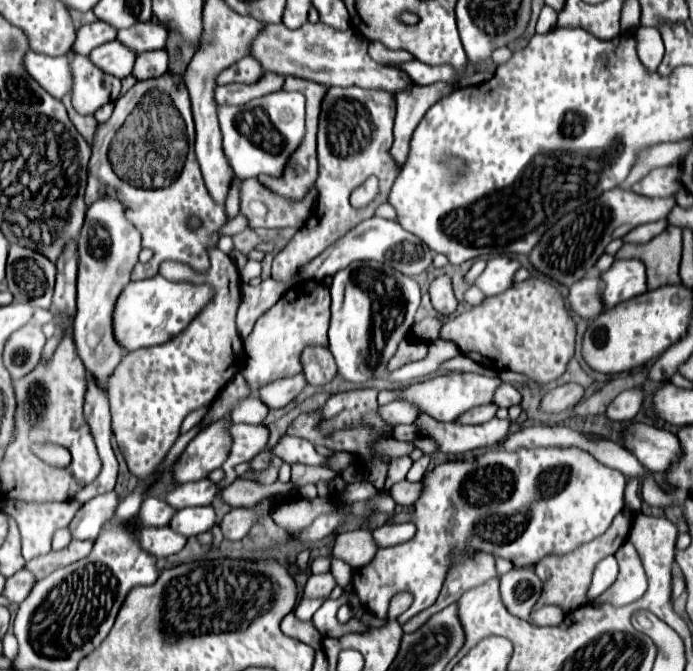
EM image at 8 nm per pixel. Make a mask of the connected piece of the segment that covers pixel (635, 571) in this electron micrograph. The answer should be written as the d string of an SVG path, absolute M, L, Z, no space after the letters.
M626 541L614 557L618 559L620 575L616 583L606 593L602 593L594 603L612 601L614 605L628 605L636 601L638 597L642 597L646 591L646 575L644 575L644 569L640 565L634 545Z

